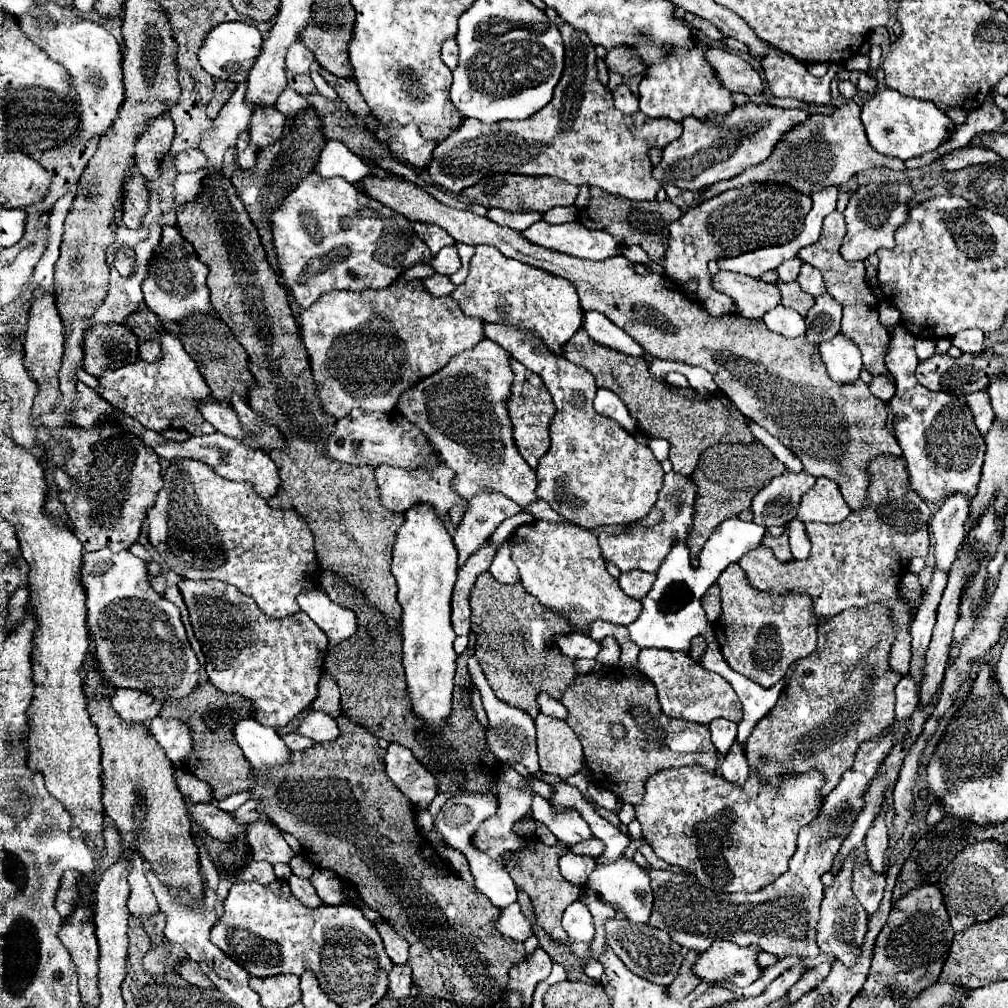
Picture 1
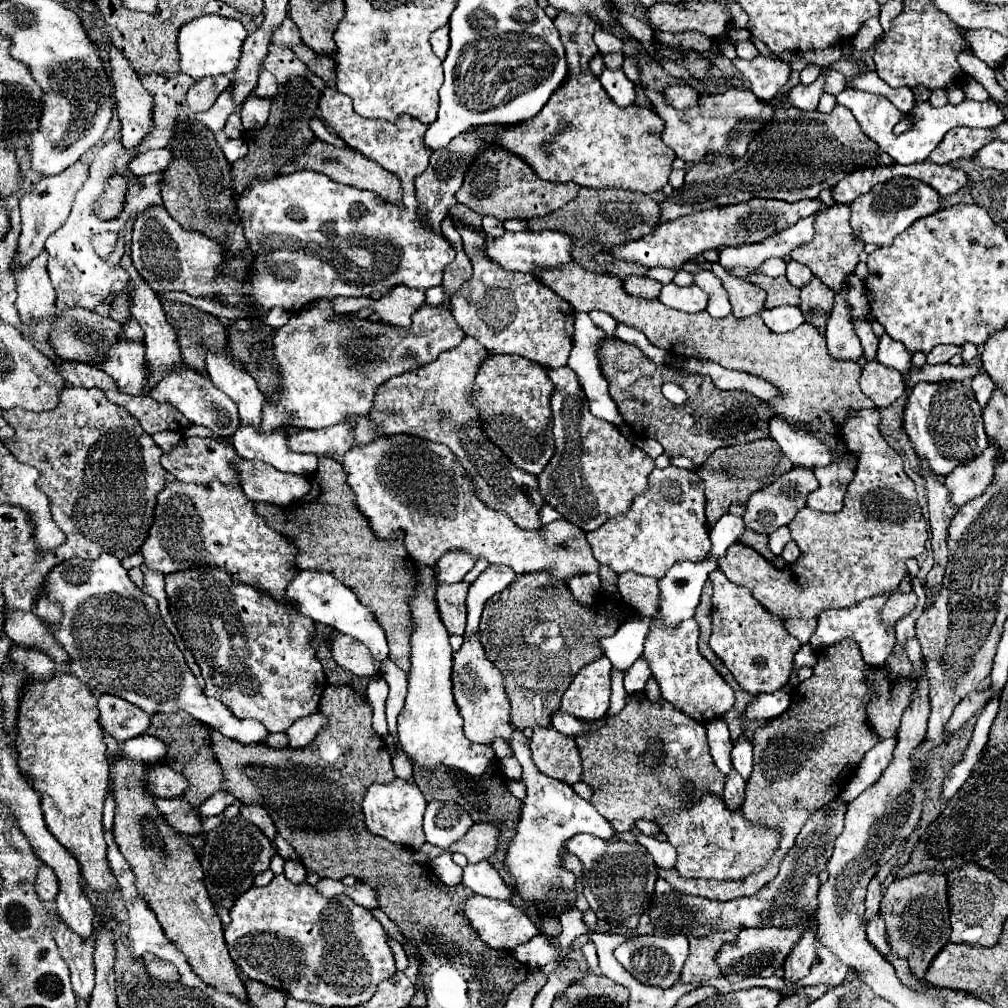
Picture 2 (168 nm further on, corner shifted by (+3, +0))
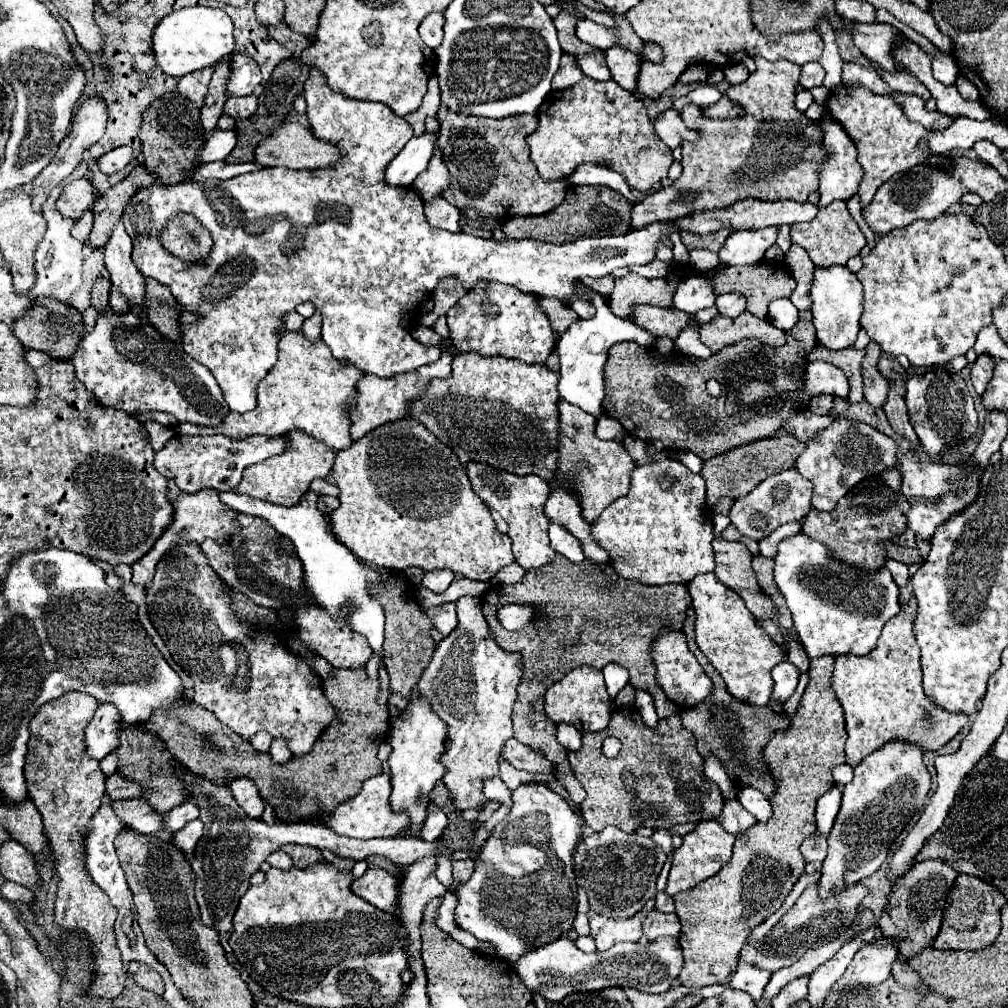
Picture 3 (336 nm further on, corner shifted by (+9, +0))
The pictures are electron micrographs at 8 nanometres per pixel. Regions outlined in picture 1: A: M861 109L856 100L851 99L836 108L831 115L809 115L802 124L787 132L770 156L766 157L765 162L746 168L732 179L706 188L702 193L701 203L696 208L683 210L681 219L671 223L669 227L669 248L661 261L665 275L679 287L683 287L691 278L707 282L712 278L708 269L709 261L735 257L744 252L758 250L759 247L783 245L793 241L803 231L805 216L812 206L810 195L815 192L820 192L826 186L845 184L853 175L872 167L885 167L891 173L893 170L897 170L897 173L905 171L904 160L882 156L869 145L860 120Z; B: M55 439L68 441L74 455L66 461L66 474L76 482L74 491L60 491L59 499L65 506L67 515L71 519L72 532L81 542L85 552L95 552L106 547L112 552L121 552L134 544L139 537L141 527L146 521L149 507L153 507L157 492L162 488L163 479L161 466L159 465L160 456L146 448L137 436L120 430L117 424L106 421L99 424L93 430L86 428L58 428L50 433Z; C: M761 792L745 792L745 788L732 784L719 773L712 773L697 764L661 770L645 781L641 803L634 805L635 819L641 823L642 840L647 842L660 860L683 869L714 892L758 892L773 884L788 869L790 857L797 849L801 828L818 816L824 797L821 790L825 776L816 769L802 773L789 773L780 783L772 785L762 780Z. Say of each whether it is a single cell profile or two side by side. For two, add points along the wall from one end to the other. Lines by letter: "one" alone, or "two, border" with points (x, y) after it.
A: two, border (809, 195), (796, 190), (787, 183), (751, 181), (702, 200)
B: one
C: one

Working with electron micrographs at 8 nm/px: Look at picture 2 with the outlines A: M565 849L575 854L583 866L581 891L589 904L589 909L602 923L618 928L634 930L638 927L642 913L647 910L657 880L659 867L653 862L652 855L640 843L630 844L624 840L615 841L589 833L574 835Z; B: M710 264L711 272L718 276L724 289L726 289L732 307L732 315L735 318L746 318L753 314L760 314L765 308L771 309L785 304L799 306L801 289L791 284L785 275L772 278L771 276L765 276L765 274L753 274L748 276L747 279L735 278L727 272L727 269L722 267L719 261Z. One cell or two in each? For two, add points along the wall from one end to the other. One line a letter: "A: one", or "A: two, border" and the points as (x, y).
A: one
B: two, border (746, 279), (759, 286), (765, 292), (764, 308)

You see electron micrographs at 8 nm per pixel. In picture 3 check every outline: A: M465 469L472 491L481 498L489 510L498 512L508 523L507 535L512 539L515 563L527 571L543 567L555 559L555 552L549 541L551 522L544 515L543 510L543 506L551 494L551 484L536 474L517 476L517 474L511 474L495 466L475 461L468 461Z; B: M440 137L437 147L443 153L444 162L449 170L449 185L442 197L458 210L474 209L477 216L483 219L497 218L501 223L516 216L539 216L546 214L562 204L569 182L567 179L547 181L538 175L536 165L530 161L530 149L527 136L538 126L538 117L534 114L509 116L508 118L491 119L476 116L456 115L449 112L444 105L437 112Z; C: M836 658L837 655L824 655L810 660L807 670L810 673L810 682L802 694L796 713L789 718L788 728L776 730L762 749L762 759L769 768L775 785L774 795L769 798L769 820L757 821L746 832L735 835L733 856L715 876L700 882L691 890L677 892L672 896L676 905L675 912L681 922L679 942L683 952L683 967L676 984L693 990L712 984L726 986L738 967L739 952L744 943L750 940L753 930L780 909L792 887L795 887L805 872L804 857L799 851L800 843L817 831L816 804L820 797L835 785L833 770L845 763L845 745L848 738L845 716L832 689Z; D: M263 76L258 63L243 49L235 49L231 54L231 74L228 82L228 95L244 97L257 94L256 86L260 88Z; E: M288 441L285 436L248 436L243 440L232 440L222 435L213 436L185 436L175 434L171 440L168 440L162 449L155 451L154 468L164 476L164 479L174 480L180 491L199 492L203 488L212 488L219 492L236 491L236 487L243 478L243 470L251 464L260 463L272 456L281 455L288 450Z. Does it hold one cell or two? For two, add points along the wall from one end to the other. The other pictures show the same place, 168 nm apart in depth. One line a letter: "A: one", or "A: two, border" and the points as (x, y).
A: one
B: one
C: one
D: one
E: one

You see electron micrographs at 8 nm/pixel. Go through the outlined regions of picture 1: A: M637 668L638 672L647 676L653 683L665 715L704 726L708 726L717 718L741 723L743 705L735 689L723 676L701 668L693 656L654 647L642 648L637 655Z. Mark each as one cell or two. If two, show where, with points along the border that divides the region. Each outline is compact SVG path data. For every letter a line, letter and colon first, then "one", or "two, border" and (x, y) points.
A: one

